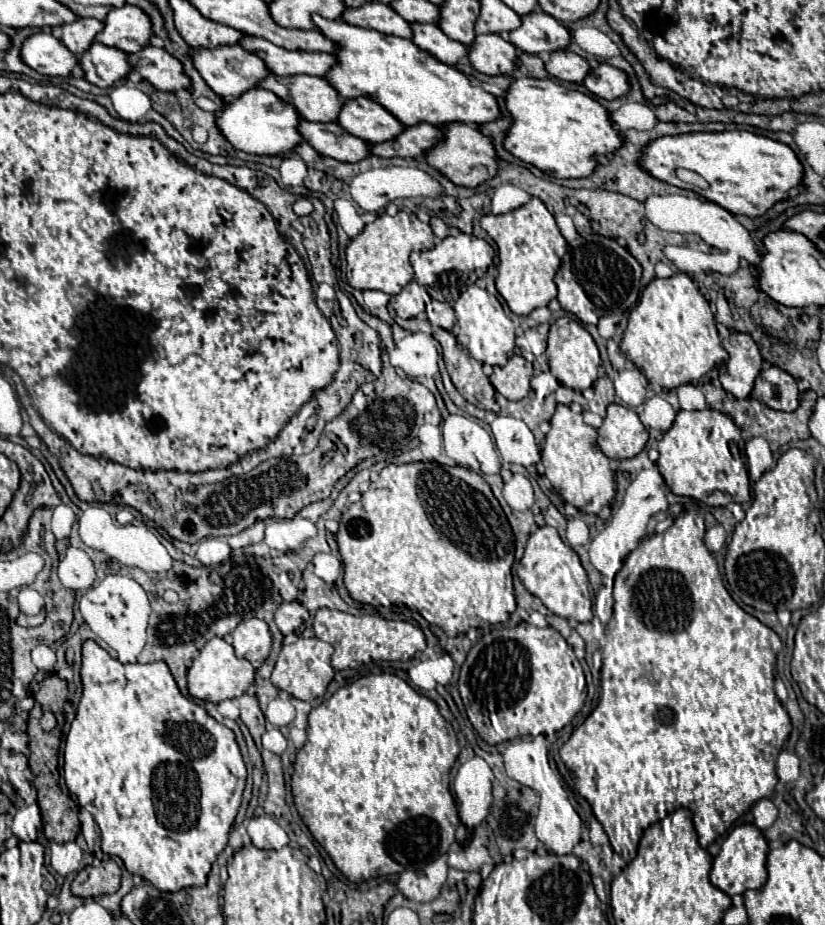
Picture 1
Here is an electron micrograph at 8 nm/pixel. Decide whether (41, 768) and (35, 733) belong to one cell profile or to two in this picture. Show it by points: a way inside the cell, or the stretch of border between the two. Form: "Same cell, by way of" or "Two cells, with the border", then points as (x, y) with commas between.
Same cell, by way of (37, 751)

